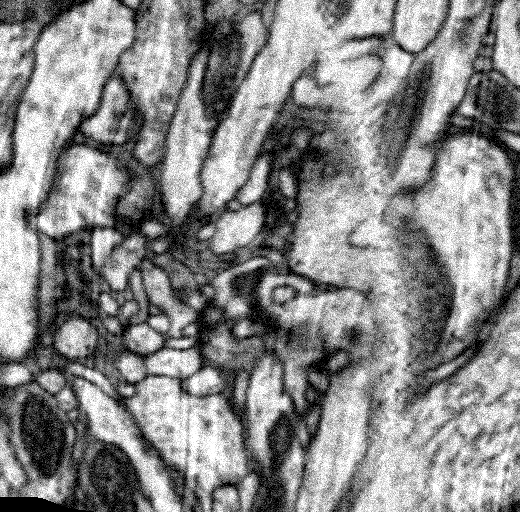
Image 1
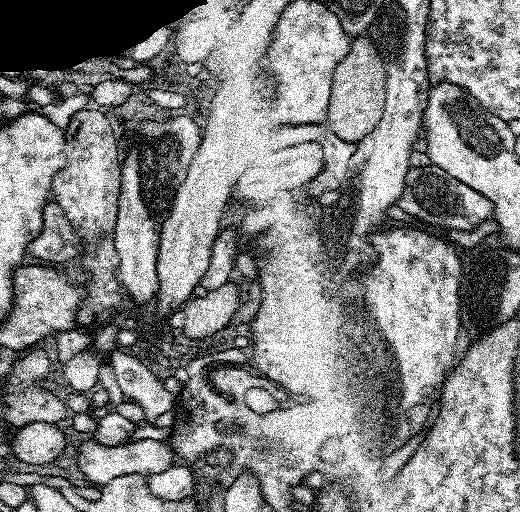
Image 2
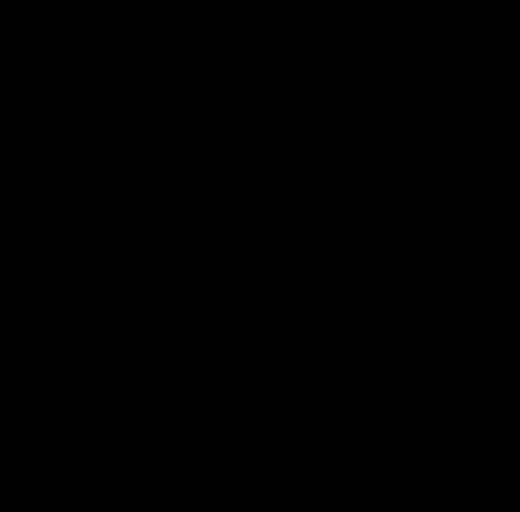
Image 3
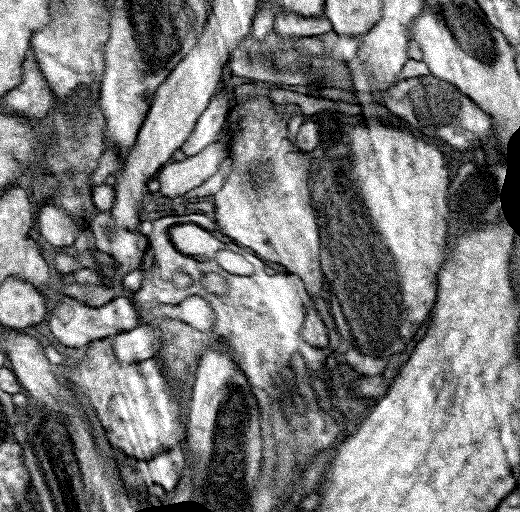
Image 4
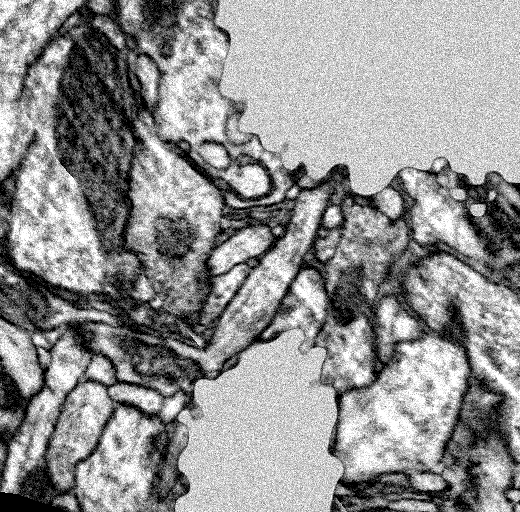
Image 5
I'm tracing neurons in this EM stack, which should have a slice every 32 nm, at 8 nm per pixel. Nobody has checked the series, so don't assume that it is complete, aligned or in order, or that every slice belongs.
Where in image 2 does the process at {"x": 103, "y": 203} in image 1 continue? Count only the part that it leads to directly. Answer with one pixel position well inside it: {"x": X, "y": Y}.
{"x": 46, "y": 302}

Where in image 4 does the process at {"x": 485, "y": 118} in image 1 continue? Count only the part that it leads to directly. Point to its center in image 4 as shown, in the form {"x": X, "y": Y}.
{"x": 427, "y": 103}

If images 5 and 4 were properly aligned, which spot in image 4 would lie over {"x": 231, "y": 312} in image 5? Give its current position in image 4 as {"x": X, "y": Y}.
{"x": 201, "y": 99}

